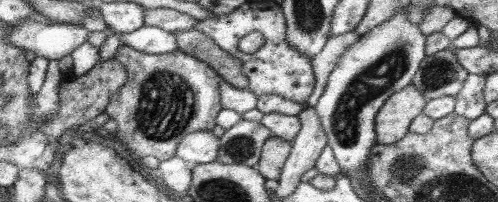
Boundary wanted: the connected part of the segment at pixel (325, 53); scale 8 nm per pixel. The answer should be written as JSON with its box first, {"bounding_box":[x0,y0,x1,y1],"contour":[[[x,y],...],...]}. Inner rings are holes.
{"bounding_box":[308,31,359,107],"contour":[[[349,31],[339,35],[330,35],[325,46],[312,58],[313,72],[315,73],[315,86],[311,96],[308,98],[308,105],[314,107],[327,86],[328,76],[337,65],[343,52],[351,44],[357,42],[359,34]]]}

